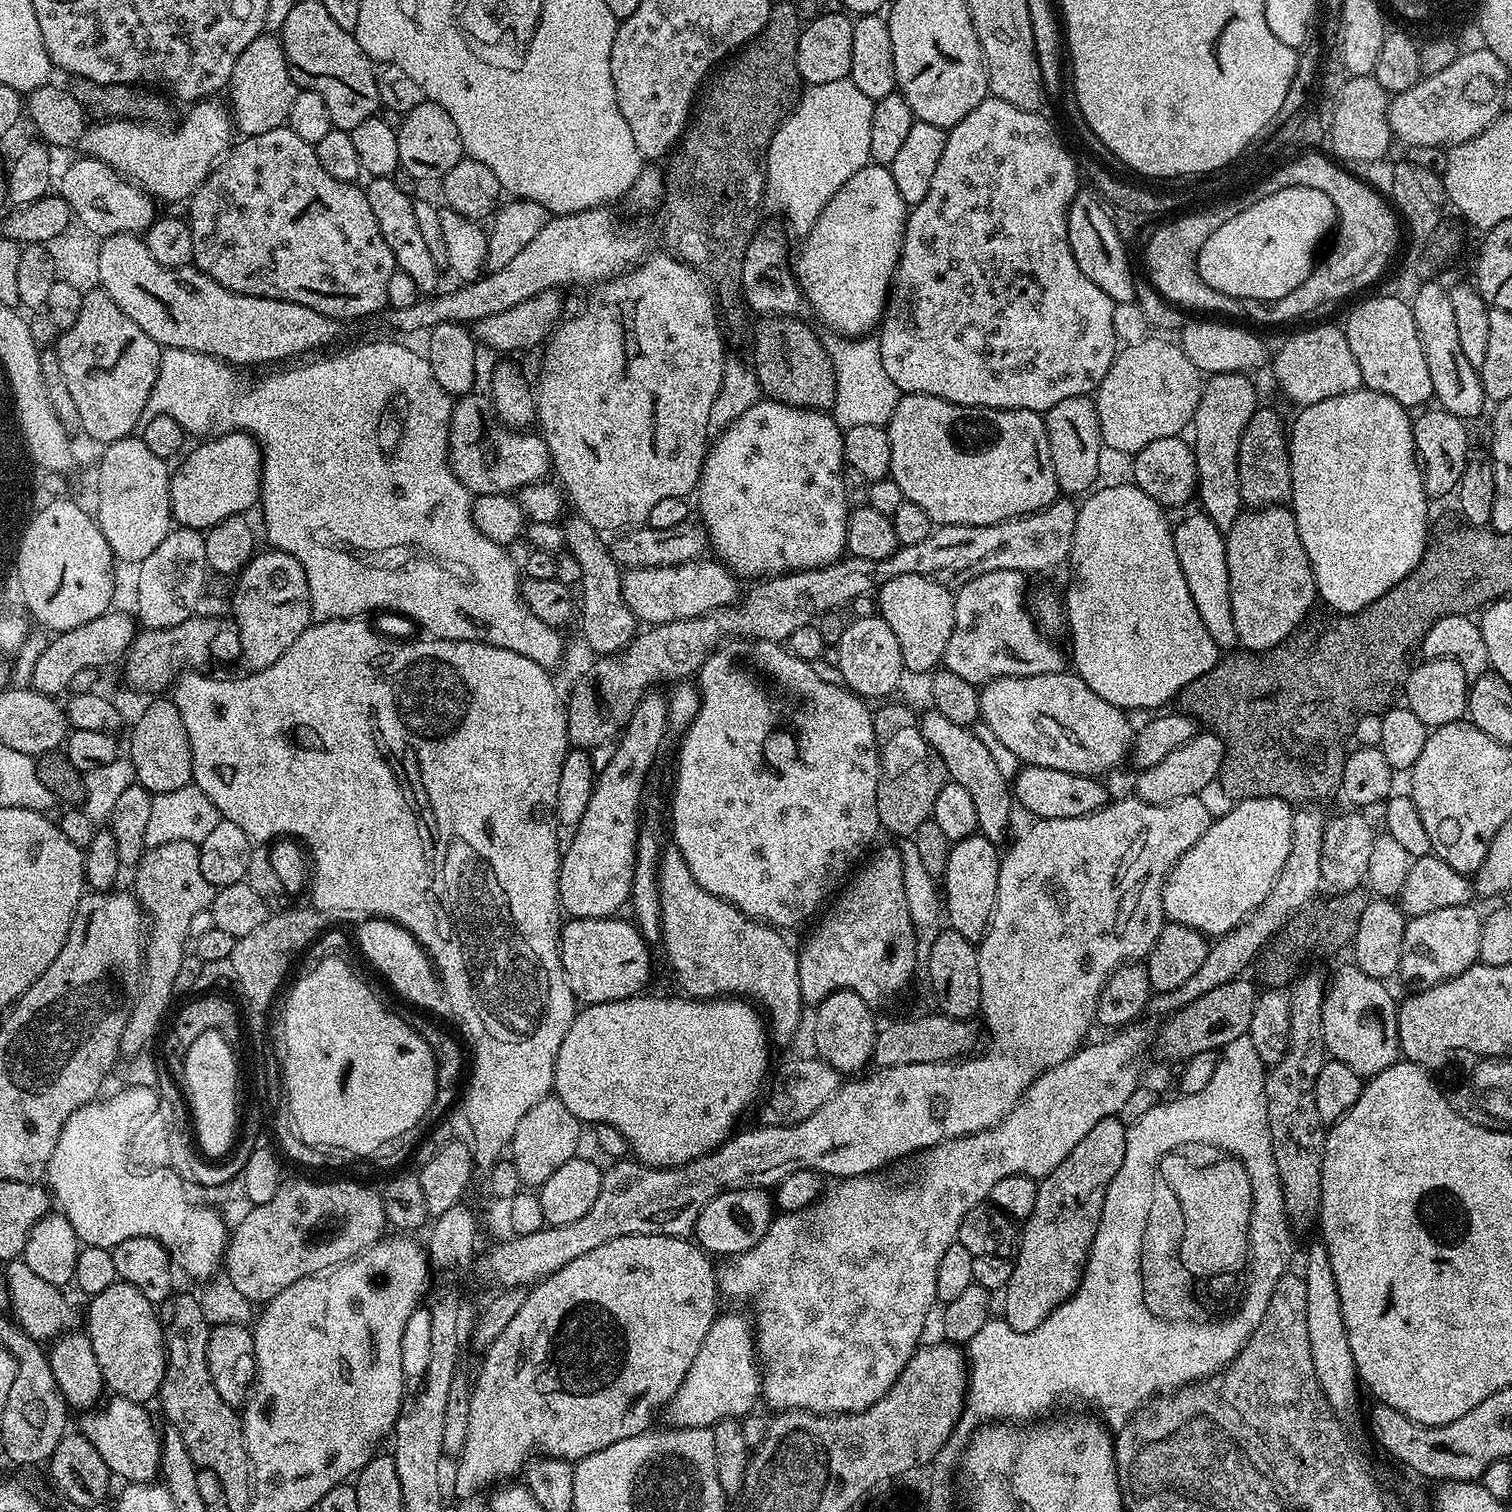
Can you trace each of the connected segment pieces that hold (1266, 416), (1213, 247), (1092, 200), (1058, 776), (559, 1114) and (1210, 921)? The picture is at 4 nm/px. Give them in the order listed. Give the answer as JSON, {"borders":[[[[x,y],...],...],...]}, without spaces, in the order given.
{"borders":[[[[1257,407],[1242,434],[1238,450],[1240,499],[1249,509],[1284,506],[1292,498],[1292,467],[1288,461],[1286,420],[1272,408]]],[[[1310,186],[1283,188],[1254,202],[1248,209],[1219,226],[1214,234],[1210,234],[1196,255],[1196,268],[1206,286],[1214,286],[1214,290],[1222,290],[1222,294],[1271,302],[1293,292],[1309,276],[1314,267],[1312,255],[1320,239],[1324,232],[1331,233],[1336,223],[1334,202],[1330,202],[1322,190]]],[[[1077,191],[1070,202],[1068,211],[1068,241],[1074,254],[1074,262],[1078,262],[1078,270],[1112,299],[1113,304],[1136,300],[1136,280],[1132,277],[1132,268],[1128,265],[1128,252],[1124,249],[1124,240],[1112,221],[1109,209],[1102,203],[1095,191]]],[[[1029,764],[1021,767],[1010,787],[1017,805],[1020,804],[1032,818],[1082,818],[1086,814],[1105,808],[1110,803],[1108,788],[1103,779],[1082,774],[1070,774],[1066,770],[1050,770],[1046,766]]],[[[549,1094],[534,1110],[526,1110],[526,1118],[518,1122],[510,1145],[510,1158],[518,1166],[521,1185],[539,1186],[562,1166],[562,1162],[577,1155],[580,1144],[581,1121],[554,1094]]],[[[1259,796],[1233,803],[1230,814],[1215,817],[1206,834],[1202,834],[1202,838],[1198,838],[1186,854],[1182,854],[1166,878],[1162,890],[1165,917],[1171,923],[1203,932],[1208,938],[1219,938],[1234,930],[1234,926],[1238,926],[1268,897],[1282,866],[1286,866],[1286,854],[1290,854],[1293,811],[1293,805],[1287,800]]]]}

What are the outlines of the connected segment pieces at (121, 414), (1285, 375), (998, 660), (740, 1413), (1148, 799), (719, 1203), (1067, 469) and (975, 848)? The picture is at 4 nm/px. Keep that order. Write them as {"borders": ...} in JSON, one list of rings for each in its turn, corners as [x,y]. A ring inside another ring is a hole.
{"borders":[[[[95,291],[85,295],[78,322],[61,331],[54,351],[60,379],[74,398],[78,424],[90,439],[107,446],[133,435],[145,419],[144,407],[158,378],[162,349],[138,322],[130,322],[105,292]]],[[[1320,324],[1305,332],[1296,332],[1280,349],[1275,349],[1270,360],[1270,369],[1276,375],[1276,384],[1296,403],[1296,406],[1326,402],[1338,394],[1357,392],[1364,383],[1350,351],[1350,342],[1343,327]]],[[[994,570],[990,574],[978,574],[978,578],[970,578],[970,582],[955,589],[954,630],[950,634],[950,642],[946,642],[942,661],[947,671],[958,674],[958,678],[966,678],[966,682],[977,686],[983,686],[1003,676],[1041,676],[1065,671],[1065,653],[1063,656],[1048,641],[1051,639],[1042,635],[1031,611],[1026,607],[1024,580],[1026,580],[1025,573]]],[[[736,1312],[717,1315],[716,1320],[706,1330],[702,1346],[678,1394],[666,1406],[666,1413],[678,1428],[711,1428],[719,1420],[743,1418],[753,1411],[762,1392],[762,1372],[758,1367],[758,1353],[754,1343],[754,1328],[744,1316]]],[[[1197,731],[1195,738],[1186,742],[1186,746],[1178,746],[1178,750],[1174,750],[1174,754],[1166,754],[1166,758],[1158,762],[1158,766],[1150,766],[1139,773],[1135,795],[1147,804],[1165,804],[1178,798],[1199,796],[1204,787],[1218,779],[1223,761],[1222,738],[1215,732]]],[[[743,1188],[718,1194],[706,1206],[702,1206],[702,1214],[694,1229],[695,1243],[713,1257],[735,1258],[749,1252],[766,1234],[774,1219],[774,1200],[763,1188]]],[[[1080,394],[1062,398],[1058,406],[1043,413],[1043,418],[1057,489],[1064,494],[1087,493],[1097,483],[1098,456],[1102,445],[1095,399],[1091,395],[1080,396]]],[[[979,834],[957,840],[951,845],[949,861],[942,877],[942,899],[951,931],[962,934],[962,938],[973,942],[984,939],[988,921],[992,919],[992,911],[996,905],[1001,855],[1001,849],[997,845]]]]}

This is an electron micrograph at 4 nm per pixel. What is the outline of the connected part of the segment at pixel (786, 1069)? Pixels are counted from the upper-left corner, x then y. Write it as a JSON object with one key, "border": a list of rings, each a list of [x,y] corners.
{"border":[[[804,1056],[801,1060],[788,1060],[777,1072],[775,1069],[771,1073],[758,1100],[758,1109],[760,1108],[761,1121],[764,1124],[787,1126],[802,1122],[810,1118],[814,1110],[821,1108],[840,1089],[842,1083],[840,1069],[830,1066],[822,1059],[809,1056]]]}

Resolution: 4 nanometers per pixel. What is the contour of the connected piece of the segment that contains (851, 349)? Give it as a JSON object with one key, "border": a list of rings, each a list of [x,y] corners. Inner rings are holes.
{"border":[[[835,334],[820,336],[826,354],[830,354],[836,379],[834,406],[830,415],[841,429],[850,426],[884,426],[894,414],[902,395],[890,374],[882,366],[882,350],[876,338],[845,338]]]}

